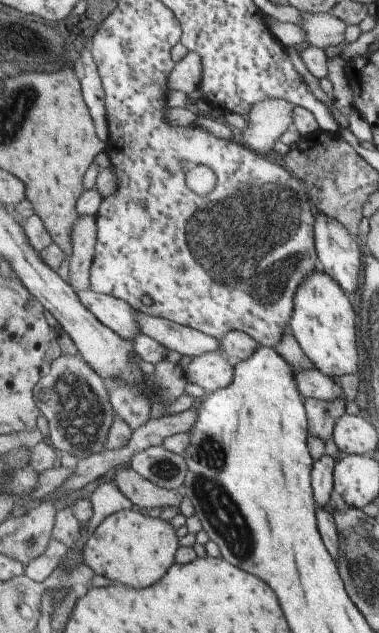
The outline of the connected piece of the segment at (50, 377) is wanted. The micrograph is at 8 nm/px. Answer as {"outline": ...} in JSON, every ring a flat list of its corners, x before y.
{"outline":[[79,353,64,354,60,359,55,359,52,371,43,380,40,386,40,405,49,423,48,441,61,452,68,452,80,459,104,451,115,421,114,407,110,403,105,379]]}

